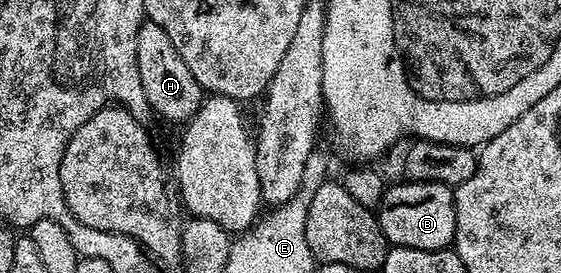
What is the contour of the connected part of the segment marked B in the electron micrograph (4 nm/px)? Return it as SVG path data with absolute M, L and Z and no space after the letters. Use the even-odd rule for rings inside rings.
M400 181L386 186L381 206L376 208L377 222L385 238L395 247L411 249L446 250L455 237L457 214L453 200L454 188L441 183L412 183Z

